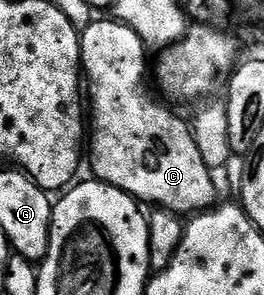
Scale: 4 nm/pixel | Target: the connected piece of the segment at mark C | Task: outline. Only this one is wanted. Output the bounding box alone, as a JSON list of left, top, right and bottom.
[79,16,217,216]

